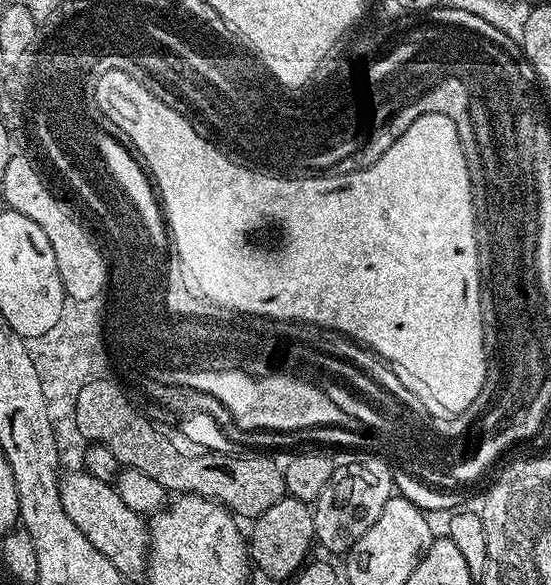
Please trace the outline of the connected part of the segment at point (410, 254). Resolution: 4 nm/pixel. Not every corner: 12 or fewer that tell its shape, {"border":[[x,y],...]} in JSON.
{"border":[[123,70],[96,109],[234,312],[306,318],[464,415],[472,185],[425,115],[259,180]]}

